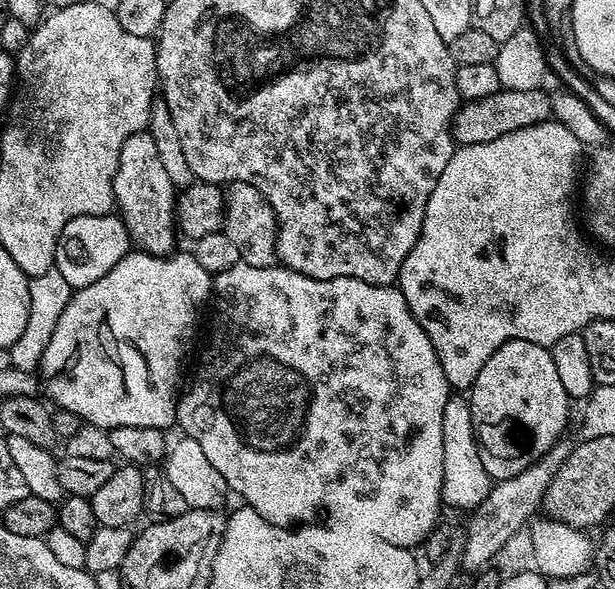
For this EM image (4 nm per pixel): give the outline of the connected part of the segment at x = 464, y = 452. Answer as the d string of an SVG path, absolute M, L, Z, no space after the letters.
M452 395L444 403L444 479L442 480L442 500L454 509L473 511L488 495L492 479L484 471L484 459L480 459L478 440L474 434L470 402L465 396Z

